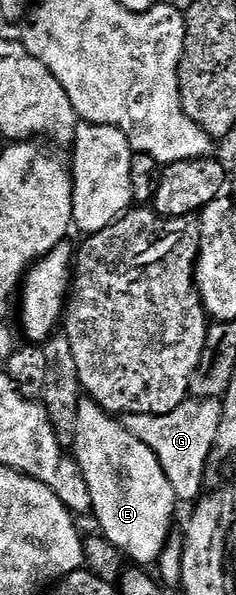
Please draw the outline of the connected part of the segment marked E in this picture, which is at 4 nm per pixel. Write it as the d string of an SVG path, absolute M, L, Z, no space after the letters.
M91 399L81 400L77 407L76 438L70 448L74 460L85 477L86 485L92 500L91 512L96 515L100 524L103 540L113 545L125 558L133 557L135 564L148 567L148 564L159 562L160 553L170 540L168 532L172 529L172 516L176 513L178 502L174 495L174 487L170 487L170 479L162 471L154 451L146 447L113 414Z

